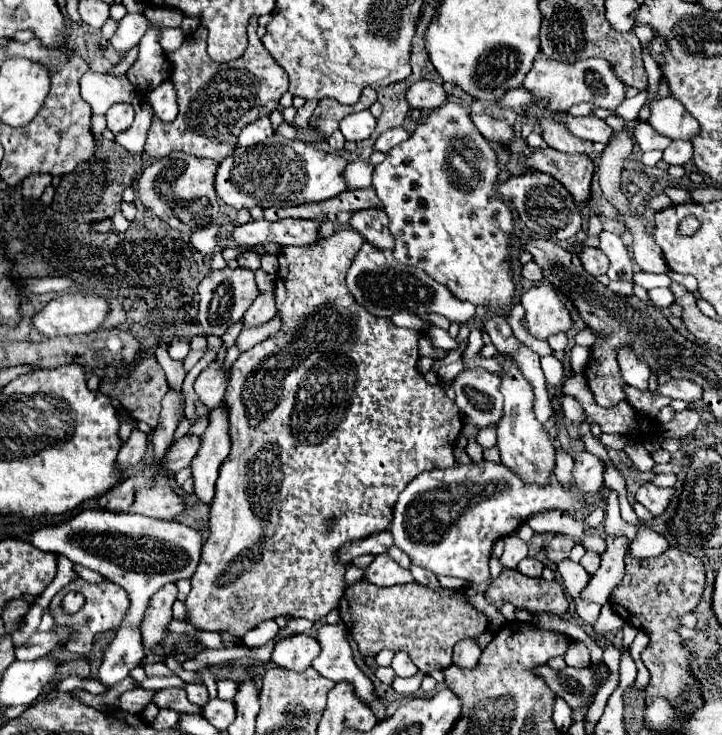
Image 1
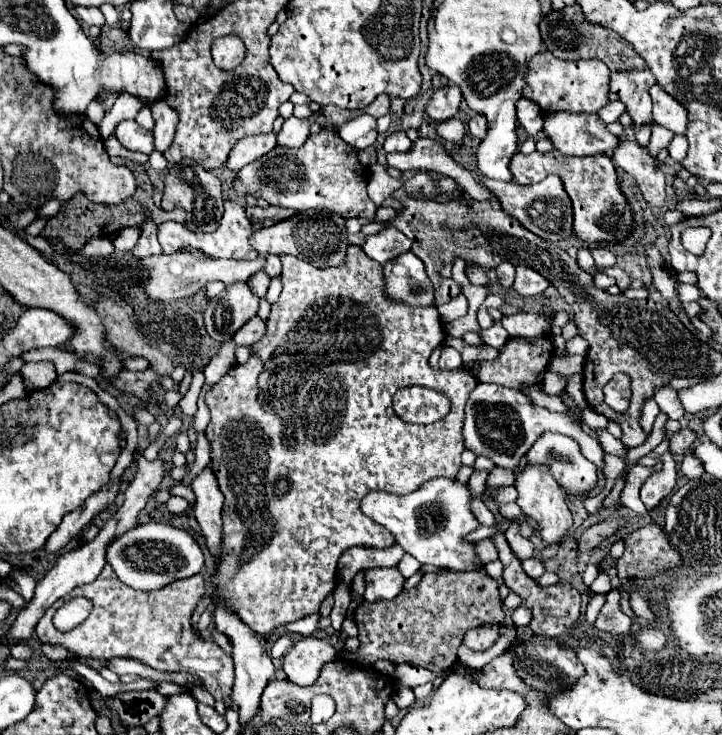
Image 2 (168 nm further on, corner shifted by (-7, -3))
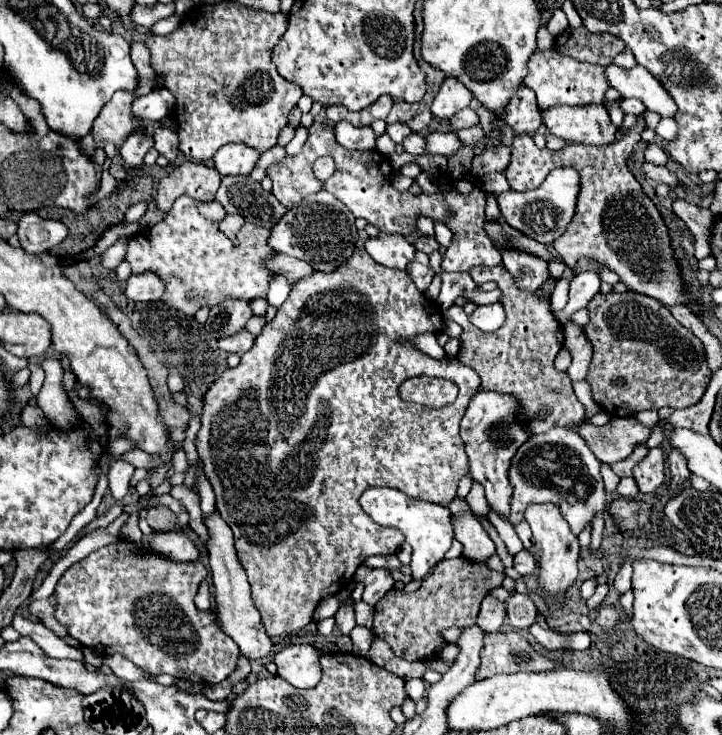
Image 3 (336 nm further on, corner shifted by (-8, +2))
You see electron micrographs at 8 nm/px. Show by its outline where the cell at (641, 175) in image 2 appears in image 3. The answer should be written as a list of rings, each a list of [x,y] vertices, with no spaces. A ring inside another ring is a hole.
[[[644,161],[644,163],[642,163],[642,171],[644,171],[644,175],[646,175],[648,179],[652,179],[652,181],[656,181],[656,183],[666,183],[666,185],[670,185],[672,189],[680,183],[680,181],[676,179],[676,175],[670,173],[666,167],[656,165],[656,163],[650,163],[650,161]]]

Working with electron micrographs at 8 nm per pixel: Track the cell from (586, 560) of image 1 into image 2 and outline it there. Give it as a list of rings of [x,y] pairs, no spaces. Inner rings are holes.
[[[601,572],[601,574],[599,574],[599,578],[593,582],[591,590],[593,590],[595,594],[607,594],[607,592],[611,590],[611,582],[609,582],[609,576]]]

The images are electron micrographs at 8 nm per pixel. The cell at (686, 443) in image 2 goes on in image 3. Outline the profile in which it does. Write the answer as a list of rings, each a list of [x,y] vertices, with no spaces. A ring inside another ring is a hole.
[[[672,449],[668,455],[668,469],[672,475],[672,489],[676,489],[680,483],[684,483],[690,475],[688,467],[686,467],[686,459],[682,457],[682,453],[678,453],[678,449]]]

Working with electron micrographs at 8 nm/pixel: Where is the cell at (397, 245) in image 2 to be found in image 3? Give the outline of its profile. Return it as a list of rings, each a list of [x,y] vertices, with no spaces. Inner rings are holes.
[[[382,233],[378,237],[368,237],[364,249],[376,263],[392,269],[406,269],[406,265],[412,261],[416,253],[416,247],[408,243],[406,237],[396,233],[394,235]]]

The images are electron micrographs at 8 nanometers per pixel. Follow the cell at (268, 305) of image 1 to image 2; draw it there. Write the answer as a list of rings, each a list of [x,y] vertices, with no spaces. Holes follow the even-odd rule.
[[[253,316],[237,334],[233,334],[231,342],[237,346],[253,346],[257,340],[261,340],[265,334],[265,322],[257,316]]]

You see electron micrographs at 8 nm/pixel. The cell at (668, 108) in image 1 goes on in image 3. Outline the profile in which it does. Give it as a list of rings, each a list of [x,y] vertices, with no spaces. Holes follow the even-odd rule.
[[[608,65],[606,77],[610,87],[618,89],[622,97],[640,99],[648,111],[654,111],[662,117],[674,117],[674,113],[678,111],[674,99],[666,93],[660,81],[652,73],[648,73],[648,69],[642,69],[642,65],[634,69],[620,69],[616,65]]]

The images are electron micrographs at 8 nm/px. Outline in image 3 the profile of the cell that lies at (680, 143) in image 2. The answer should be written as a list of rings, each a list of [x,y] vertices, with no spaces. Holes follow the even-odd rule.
[[[662,119],[656,127],[656,133],[664,139],[664,141],[674,141],[676,133],[678,133],[678,123],[674,119]]]

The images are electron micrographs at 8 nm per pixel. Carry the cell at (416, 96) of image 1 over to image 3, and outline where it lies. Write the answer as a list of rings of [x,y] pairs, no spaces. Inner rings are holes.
[[[448,77],[448,79],[444,79],[438,95],[434,97],[432,115],[440,117],[440,119],[450,119],[460,109],[468,107],[470,101],[472,101],[472,93],[458,79]]]

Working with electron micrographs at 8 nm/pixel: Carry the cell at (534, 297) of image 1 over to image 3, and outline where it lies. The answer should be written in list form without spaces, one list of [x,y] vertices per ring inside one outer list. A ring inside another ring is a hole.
[[[500,301],[490,303],[490,305],[482,305],[474,311],[474,315],[470,317],[472,325],[476,325],[480,331],[496,331],[502,327],[506,317],[506,309]]]

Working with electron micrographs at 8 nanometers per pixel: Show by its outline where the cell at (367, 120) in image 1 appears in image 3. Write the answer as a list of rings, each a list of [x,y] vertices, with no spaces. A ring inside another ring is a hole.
[[[340,121],[334,125],[336,129],[336,141],[354,151],[354,149],[374,149],[376,145],[376,133],[372,131],[372,127],[354,127],[348,121]]]

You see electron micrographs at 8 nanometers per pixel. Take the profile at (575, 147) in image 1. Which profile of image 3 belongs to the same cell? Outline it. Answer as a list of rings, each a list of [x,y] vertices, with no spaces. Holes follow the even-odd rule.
[[[604,105],[550,107],[542,111],[546,129],[568,143],[608,145],[616,139],[616,127]]]

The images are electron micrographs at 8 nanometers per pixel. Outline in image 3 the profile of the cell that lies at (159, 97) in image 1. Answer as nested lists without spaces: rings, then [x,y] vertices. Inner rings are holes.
[[[160,123],[154,131],[154,141],[156,141],[154,143],[156,151],[160,151],[160,155],[164,155],[172,163],[174,157],[178,155],[178,135],[176,135],[176,131]]]

